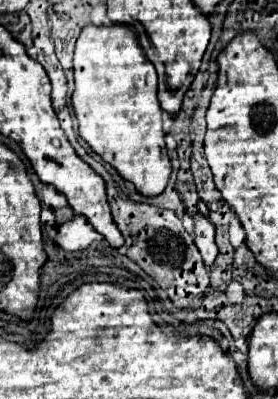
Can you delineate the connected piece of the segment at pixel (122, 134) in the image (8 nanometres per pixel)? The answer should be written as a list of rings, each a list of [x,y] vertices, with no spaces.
[[[86,24],[82,28],[74,48],[72,106],[80,124],[80,136],[96,154],[102,156],[104,162],[112,164],[124,180],[132,182],[140,194],[156,196],[166,188],[172,168],[164,144],[162,108],[156,96],[156,70],[144,52],[140,52],[140,44],[136,44],[136,32],[132,32],[132,28],[124,28],[124,24]]]

